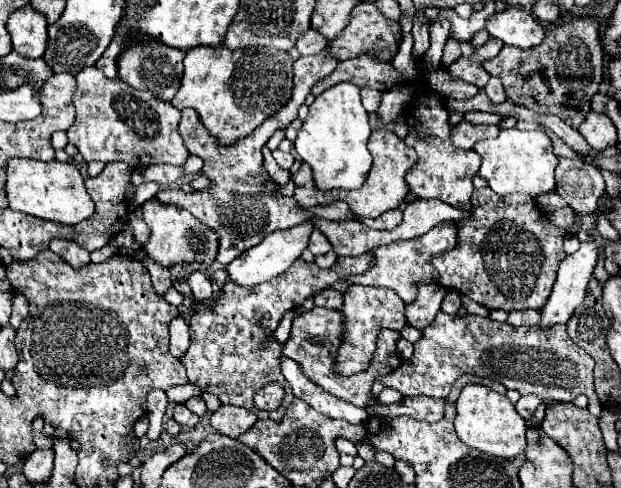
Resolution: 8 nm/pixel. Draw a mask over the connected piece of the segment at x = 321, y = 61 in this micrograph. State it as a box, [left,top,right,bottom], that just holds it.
[156,50,354,266]

